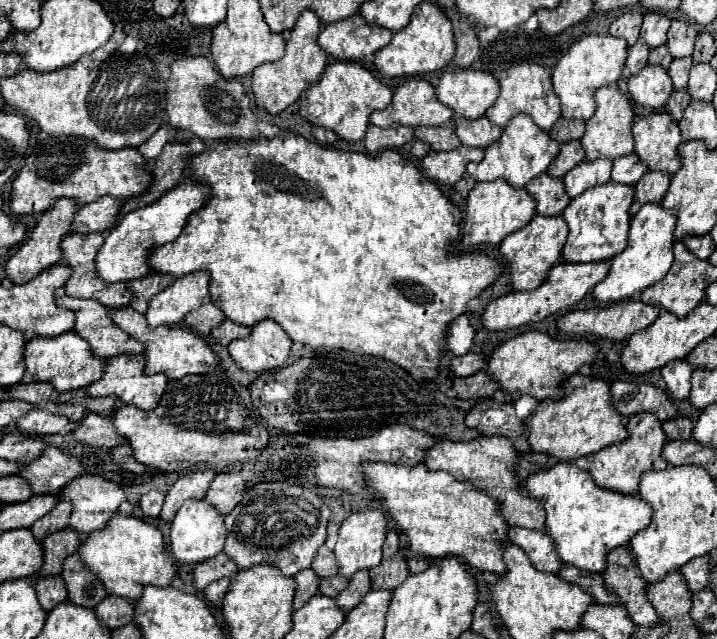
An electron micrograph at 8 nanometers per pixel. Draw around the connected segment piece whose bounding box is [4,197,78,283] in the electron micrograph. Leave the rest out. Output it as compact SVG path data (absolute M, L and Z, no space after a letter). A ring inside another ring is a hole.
M60 197L56 199L56 203L46 209L38 221L36 221L36 227L34 231L30 233L30 237L20 245L20 249L6 261L4 265L4 271L6 271L6 277L12 281L12 283L28 283L30 279L34 279L42 269L54 265L56 261L60 261L62 253L60 253L60 239L64 235L70 233L70 223L72 223L72 217L78 209L78 203L68 199L68 197Z

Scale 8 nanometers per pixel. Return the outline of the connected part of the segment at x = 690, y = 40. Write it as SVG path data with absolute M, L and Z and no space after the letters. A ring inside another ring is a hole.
M684 19L672 21L672 27L668 31L668 49L674 59L690 57L694 49L694 37L688 33L688 23Z

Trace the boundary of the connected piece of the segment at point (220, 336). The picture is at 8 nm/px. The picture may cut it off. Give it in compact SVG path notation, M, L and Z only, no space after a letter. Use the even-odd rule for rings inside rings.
M224 319L216 329L212 329L212 337L214 337L216 343L222 345L222 347L226 347L226 345L228 345L230 341L234 341L234 339L248 337L248 333L250 333L248 327L244 327L244 325L236 325L236 323L228 321L228 319Z

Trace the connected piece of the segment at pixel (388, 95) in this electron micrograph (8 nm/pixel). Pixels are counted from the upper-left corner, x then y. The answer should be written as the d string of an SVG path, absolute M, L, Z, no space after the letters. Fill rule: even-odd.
M334 61L326 65L324 73L318 81L314 81L302 95L300 95L300 109L302 115L318 127L332 129L346 141L360 141L364 139L368 117L376 109L384 109L392 101L392 91L382 85L368 69L360 67L358 63Z

